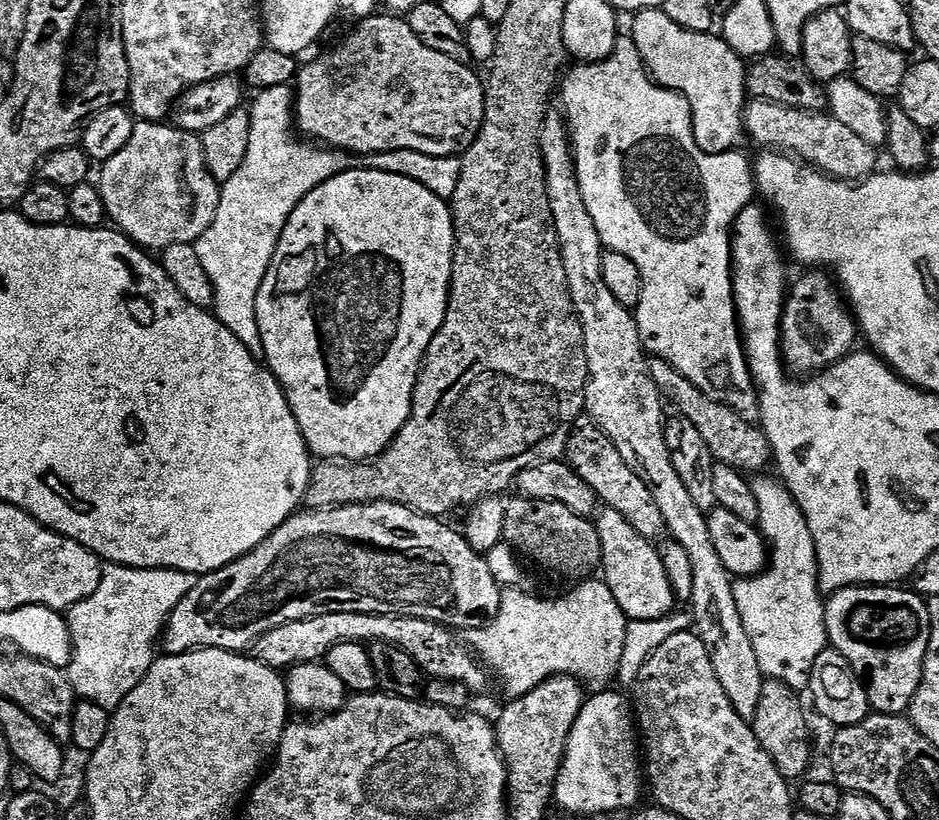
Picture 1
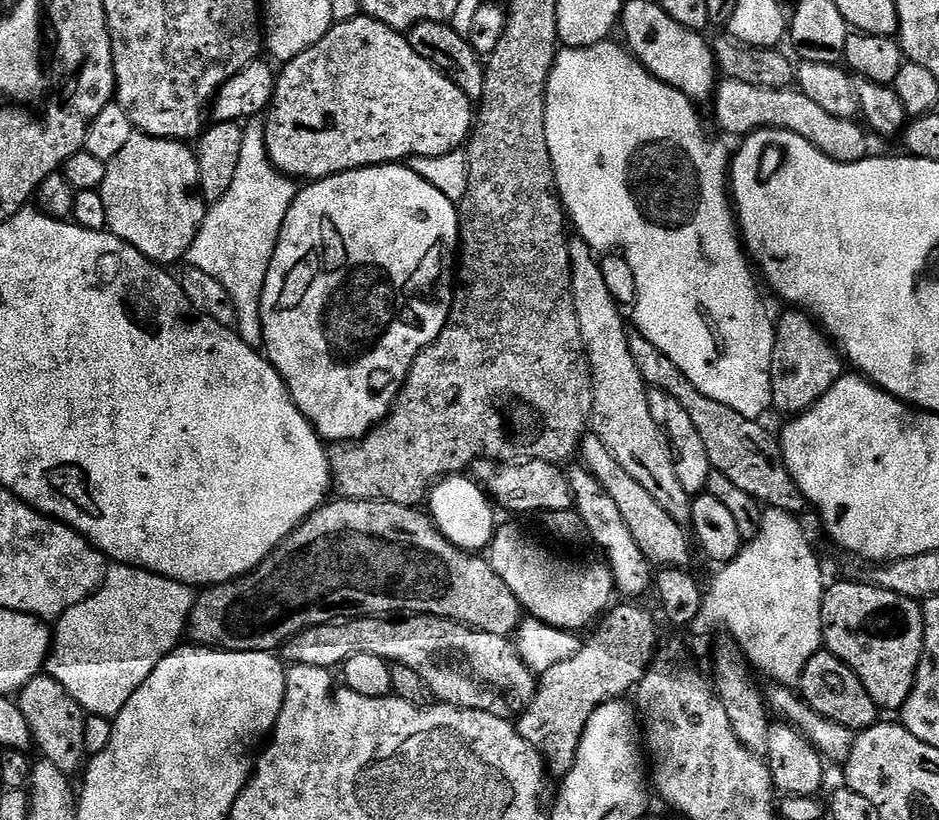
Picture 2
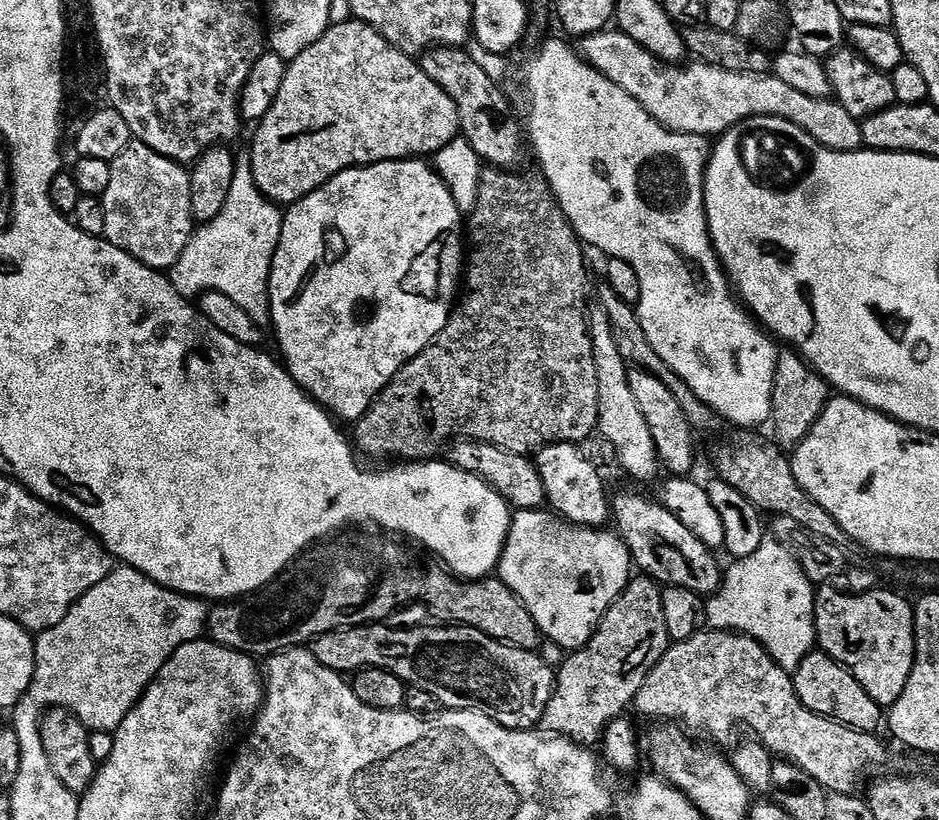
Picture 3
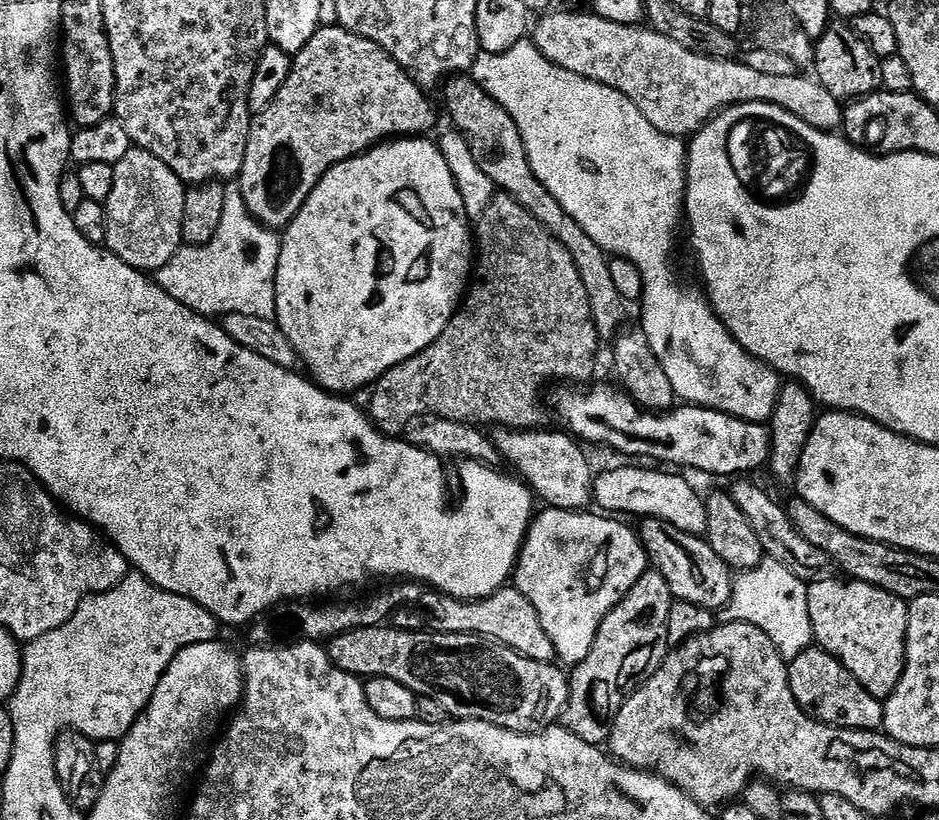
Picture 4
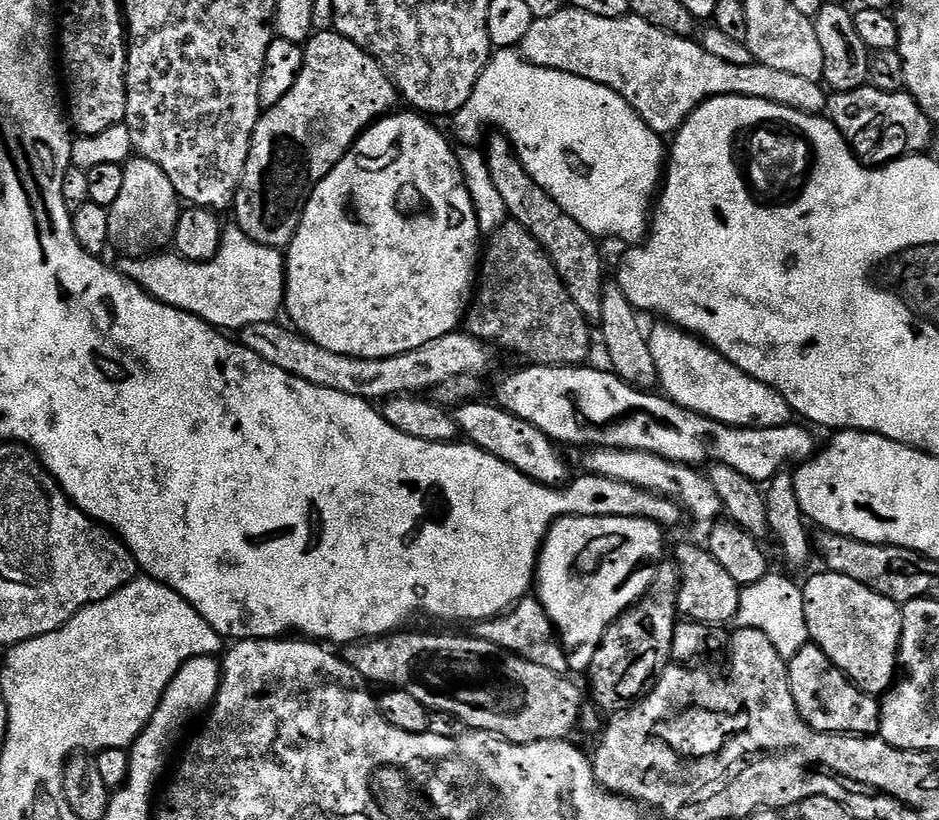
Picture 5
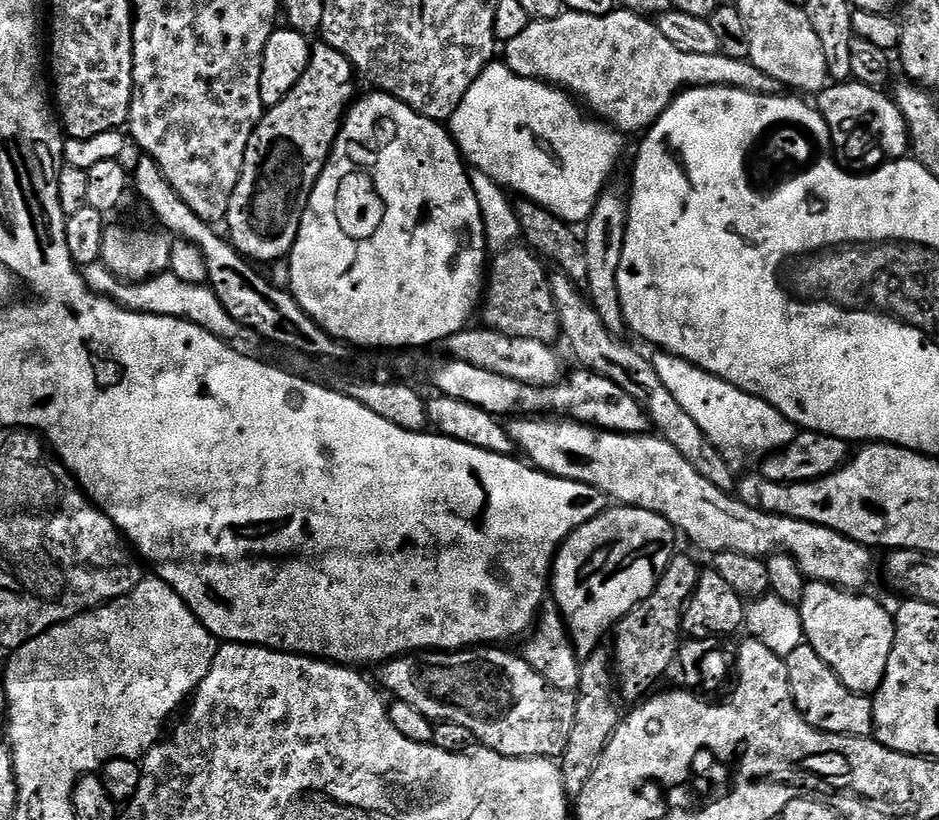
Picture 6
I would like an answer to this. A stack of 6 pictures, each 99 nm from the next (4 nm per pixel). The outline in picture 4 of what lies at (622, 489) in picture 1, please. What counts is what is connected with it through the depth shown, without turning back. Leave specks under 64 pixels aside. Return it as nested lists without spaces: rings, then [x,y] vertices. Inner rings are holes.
[[[644,520],[641,525],[638,535],[649,565],[666,578],[676,600],[708,608],[714,614],[727,608],[732,601],[734,572],[722,558],[718,558],[718,554],[714,554],[707,539],[686,534],[661,520]]]

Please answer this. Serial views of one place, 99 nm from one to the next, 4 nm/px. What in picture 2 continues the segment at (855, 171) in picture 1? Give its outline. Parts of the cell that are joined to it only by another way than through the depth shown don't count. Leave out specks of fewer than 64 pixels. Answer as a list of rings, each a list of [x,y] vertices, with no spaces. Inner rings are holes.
[[[724,78],[719,81],[714,93],[715,100],[717,126],[736,136],[735,138],[743,138],[749,132],[756,132],[760,128],[781,128],[794,134],[802,134],[802,138],[822,150],[822,154],[843,164],[858,162],[869,155],[869,133],[856,120],[843,120],[834,118],[834,114],[826,114],[822,106],[810,102],[810,98],[806,98],[806,94],[802,94],[795,87],[770,90]]]

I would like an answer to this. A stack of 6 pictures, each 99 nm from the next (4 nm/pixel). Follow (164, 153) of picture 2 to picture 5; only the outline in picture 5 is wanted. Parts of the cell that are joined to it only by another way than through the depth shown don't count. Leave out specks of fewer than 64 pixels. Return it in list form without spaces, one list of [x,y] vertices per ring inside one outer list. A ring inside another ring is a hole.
[[[143,158],[129,160],[124,165],[122,191],[118,193],[118,199],[115,200],[114,206],[108,209],[110,238],[112,239],[111,247],[124,252],[120,254],[128,258],[163,253],[167,249],[164,247],[169,247],[172,244],[174,230],[178,226],[178,218],[181,211],[182,201],[180,195],[174,190],[174,182],[170,182],[170,178],[166,178],[166,173],[162,170],[162,166],[154,166],[154,162]]]

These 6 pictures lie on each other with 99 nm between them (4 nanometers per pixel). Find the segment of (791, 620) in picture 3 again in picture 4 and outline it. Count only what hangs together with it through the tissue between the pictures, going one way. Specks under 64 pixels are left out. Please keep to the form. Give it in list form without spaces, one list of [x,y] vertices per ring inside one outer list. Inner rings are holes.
[[[767,558],[758,567],[751,568],[749,572],[741,572],[733,579],[732,601],[728,603],[727,608],[723,609],[722,616],[728,622],[758,626],[758,630],[765,632],[778,646],[786,662],[798,658],[798,654],[804,653],[814,642],[810,606],[808,605],[808,585],[794,574],[790,574],[790,570],[786,570],[786,566]]]

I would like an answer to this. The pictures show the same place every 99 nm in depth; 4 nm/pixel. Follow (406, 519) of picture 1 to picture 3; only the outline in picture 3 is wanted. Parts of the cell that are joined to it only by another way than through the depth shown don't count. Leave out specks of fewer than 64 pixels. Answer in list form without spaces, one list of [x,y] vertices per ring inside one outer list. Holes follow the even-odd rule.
[[[367,531],[357,532],[360,533],[349,540],[320,542],[309,548],[291,565],[290,576],[293,576],[293,580],[284,578],[271,585],[272,604],[268,600],[259,604],[256,598],[247,602],[239,599],[217,603],[209,611],[206,629],[212,643],[235,652],[245,652],[253,658],[267,658],[275,652],[285,652],[287,648],[311,645],[317,636],[339,628],[357,628],[359,624],[378,624],[387,621],[388,615],[398,611],[403,604],[420,603],[425,604],[440,619],[437,621],[445,625],[476,628],[490,638],[502,640],[505,644],[514,645],[515,648],[524,648],[527,652],[537,651],[541,647],[542,637],[536,629],[534,618],[530,618],[524,603],[499,578],[465,582],[460,577],[452,575],[441,561],[421,554],[415,547],[391,535],[367,536],[364,533]]]

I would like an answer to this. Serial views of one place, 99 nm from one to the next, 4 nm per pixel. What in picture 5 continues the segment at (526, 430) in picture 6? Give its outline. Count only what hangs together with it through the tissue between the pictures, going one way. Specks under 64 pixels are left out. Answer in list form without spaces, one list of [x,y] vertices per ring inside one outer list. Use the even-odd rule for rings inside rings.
[[[597,448],[587,454],[589,456],[585,458],[584,464],[589,473],[614,478],[620,482],[630,482],[639,488],[657,492],[680,505],[685,513],[692,512],[696,520],[712,522],[721,515],[720,499],[718,494],[714,494],[714,486],[710,486],[707,475],[695,467],[675,464],[649,452],[627,452],[621,448]]]

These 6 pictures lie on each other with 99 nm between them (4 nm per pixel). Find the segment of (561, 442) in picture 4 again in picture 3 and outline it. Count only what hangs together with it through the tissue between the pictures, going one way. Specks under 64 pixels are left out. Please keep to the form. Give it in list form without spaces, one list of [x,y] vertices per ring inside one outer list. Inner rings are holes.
[[[551,444],[541,448],[534,456],[536,469],[542,474],[551,511],[585,528],[604,528],[610,520],[610,496],[604,493],[604,480],[595,462],[588,460],[582,449],[574,444]]]

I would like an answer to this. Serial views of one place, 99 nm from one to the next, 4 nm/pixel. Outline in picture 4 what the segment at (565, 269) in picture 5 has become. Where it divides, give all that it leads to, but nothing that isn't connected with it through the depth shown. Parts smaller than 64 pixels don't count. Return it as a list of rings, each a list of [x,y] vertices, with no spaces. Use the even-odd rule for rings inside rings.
[[[457,74],[451,77],[443,85],[443,88],[444,104],[448,107],[449,118],[452,119],[451,127],[455,131],[461,132],[466,138],[466,142],[470,142],[470,150],[474,150],[474,158],[478,161],[478,166],[482,166],[486,178],[490,178],[490,182],[496,185],[503,195],[508,196],[514,202],[518,202],[530,215],[538,218],[538,222],[542,222],[544,229],[554,238],[558,238],[566,246],[566,250],[570,250],[574,264],[578,266],[578,272],[582,274],[582,282],[586,285],[586,294],[590,298],[590,310],[594,317],[594,326],[598,330],[601,341],[615,341],[625,327],[624,307],[626,307],[626,301],[622,294],[618,294],[618,286],[614,286],[614,277],[610,274],[612,260],[609,253],[600,248],[598,242],[594,242],[594,238],[590,238],[590,234],[586,234],[586,230],[582,230],[582,226],[578,226],[578,222],[574,222],[574,218],[570,218],[570,214],[566,214],[566,210],[562,210],[558,198],[554,198],[554,194],[550,194],[550,190],[546,190],[546,186],[542,186],[542,182],[538,182],[534,170],[530,170],[530,158],[526,154],[526,142],[522,142],[522,134],[518,130],[514,118],[510,118],[510,114],[506,114],[506,110],[497,100],[490,98],[490,94],[485,90],[483,84],[473,80],[471,75]]]

